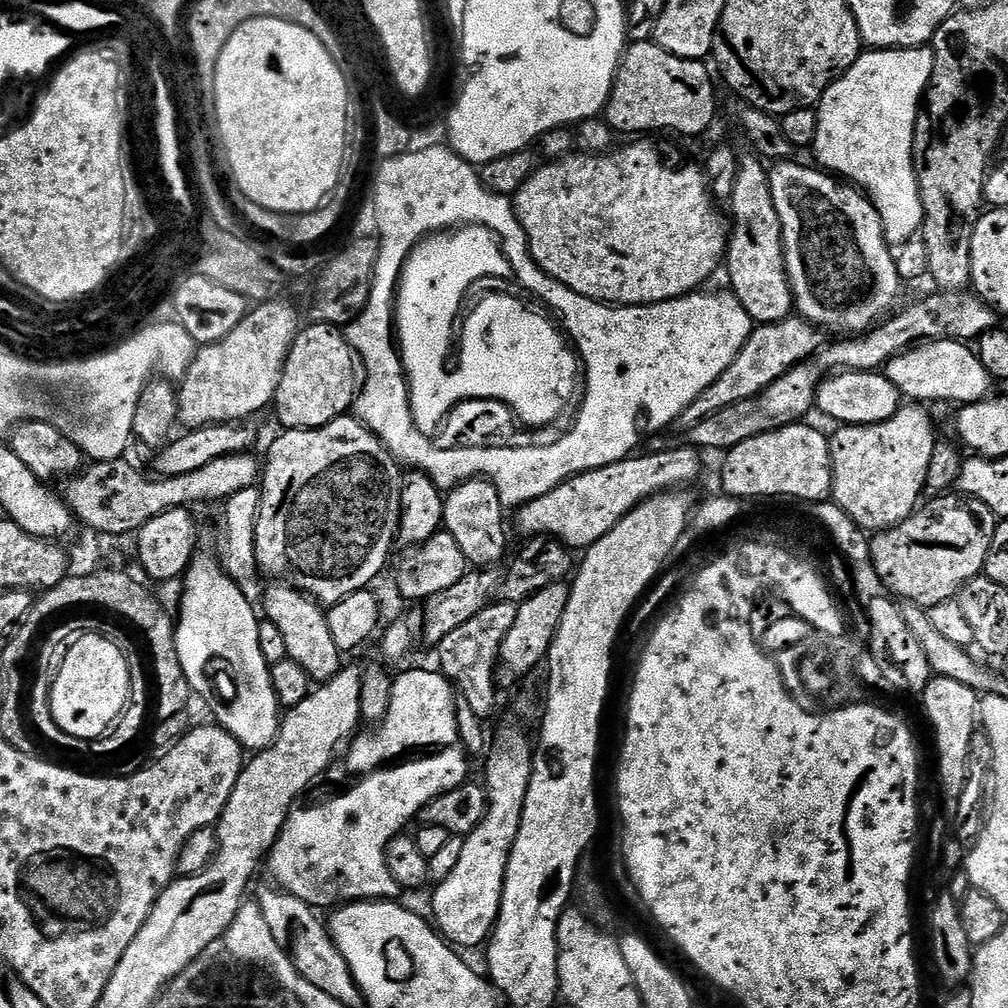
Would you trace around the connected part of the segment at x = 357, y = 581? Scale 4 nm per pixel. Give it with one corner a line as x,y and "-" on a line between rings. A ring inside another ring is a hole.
345,414
339,416
334,422
330,422
321,428
290,428
281,431
281,436
268,448
268,461
262,464
262,483
260,490
260,509
256,519
256,562
261,573
264,572
276,582
283,582
297,588
306,596
311,596
321,606
331,606
338,603
355,592
365,591
368,584
384,568
388,560
388,551
398,540
400,530
400,478
401,465
386,450
386,446
375,436
372,431
355,415

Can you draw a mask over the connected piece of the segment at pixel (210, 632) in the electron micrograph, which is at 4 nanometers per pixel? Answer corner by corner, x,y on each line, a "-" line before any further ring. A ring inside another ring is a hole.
197,555
182,580
182,599
175,621
178,662
182,662
193,693
199,699
201,696
216,715
213,716
215,723
225,728
245,750
258,753
274,742
280,729
282,709
270,682
270,666
266,658
262,658
262,646
258,646
258,612
256,616
244,593
247,591
224,571
221,561
212,556

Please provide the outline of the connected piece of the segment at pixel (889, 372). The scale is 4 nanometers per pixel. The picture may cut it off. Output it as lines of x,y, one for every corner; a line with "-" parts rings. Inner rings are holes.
926,340
906,352
900,352
884,365
884,375
898,386
901,397
912,402
957,400
957,405
976,404
993,391
992,376
984,369
975,351
967,343
954,340

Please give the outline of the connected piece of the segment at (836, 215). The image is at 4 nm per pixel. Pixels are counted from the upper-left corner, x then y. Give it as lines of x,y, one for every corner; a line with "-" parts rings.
789,158
773,163
768,177
770,194
774,194
774,210
778,210
782,226
784,261
792,287
795,311
811,324
819,324
826,330
834,328
840,332
838,334
864,334
897,307
896,299
899,298
902,287
900,275
894,266
893,249
884,239
880,215
876,213
876,208
867,195
861,194
855,187
848,186
843,192
827,171
816,166
807,168
794,161
795,159

